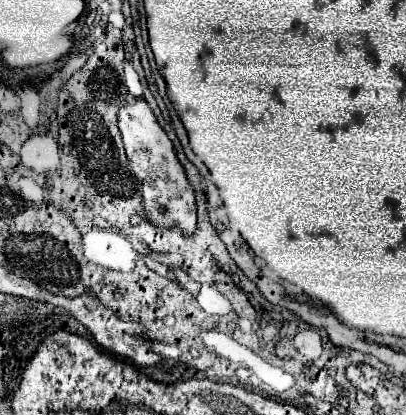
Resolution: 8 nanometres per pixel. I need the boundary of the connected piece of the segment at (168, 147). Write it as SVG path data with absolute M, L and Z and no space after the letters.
M134 101L124 105L118 113L118 127L124 139L130 167L142 185L142 207L146 221L160 229L178 227L184 235L192 235L196 231L196 193L186 179L186 171L176 157L172 141L158 125L148 103Z

